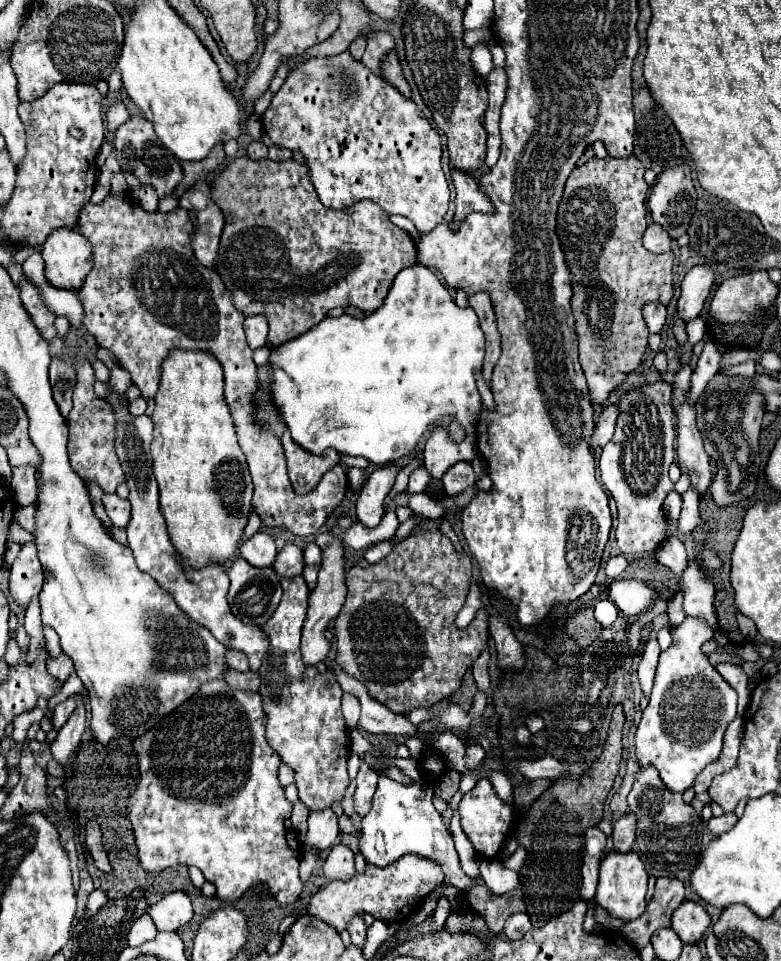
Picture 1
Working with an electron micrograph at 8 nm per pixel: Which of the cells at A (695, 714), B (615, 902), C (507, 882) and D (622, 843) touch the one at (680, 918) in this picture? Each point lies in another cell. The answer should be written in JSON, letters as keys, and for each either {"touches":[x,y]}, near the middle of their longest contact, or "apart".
{"A":"apart","B":"apart","C":"apart","D":"apart"}

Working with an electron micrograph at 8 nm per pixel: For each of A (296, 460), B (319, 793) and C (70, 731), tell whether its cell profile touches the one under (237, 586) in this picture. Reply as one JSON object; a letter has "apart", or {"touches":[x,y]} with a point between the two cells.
{"A":"apart","B":{"touches":[279,602]},"C":"apart"}

